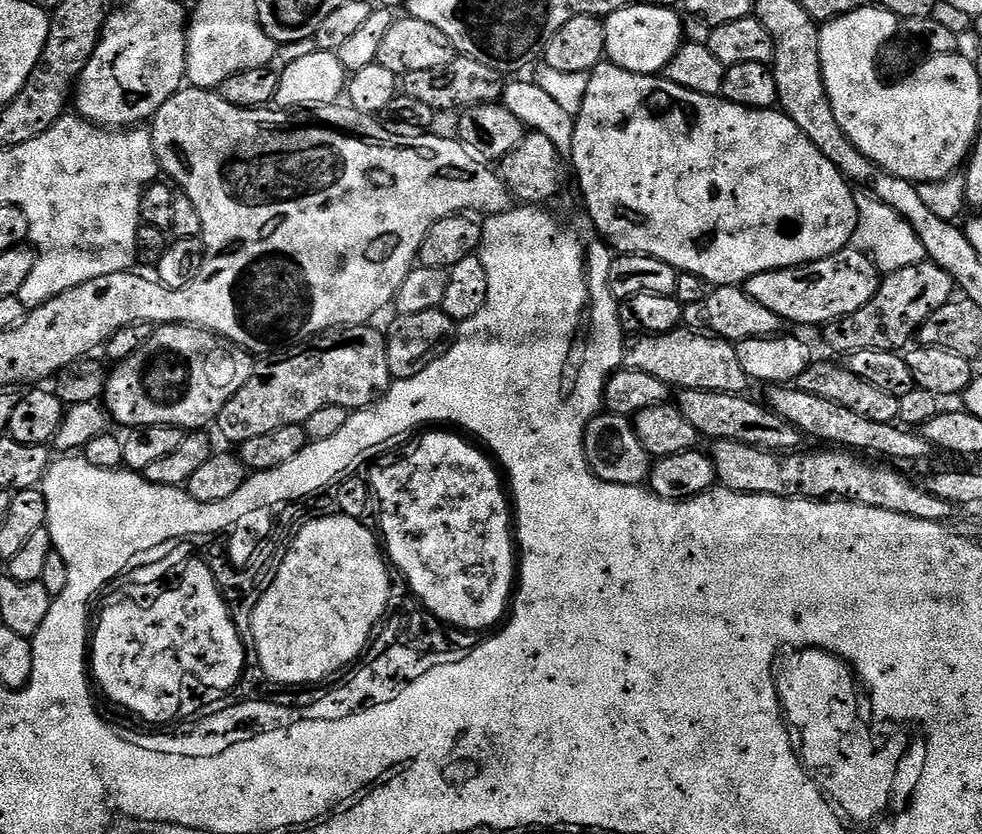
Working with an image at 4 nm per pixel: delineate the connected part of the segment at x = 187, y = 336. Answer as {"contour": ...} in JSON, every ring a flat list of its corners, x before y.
{"contour":[[162,324,153,331,142,350,109,371,102,404,109,417,115,423,117,420,124,430,150,426,204,430,215,421,222,406,226,406,226,402,230,402,230,398,238,394,242,386,246,386,246,378,250,378,253,367,254,360,249,353,224,337,217,336,215,332,194,328,190,324]]}

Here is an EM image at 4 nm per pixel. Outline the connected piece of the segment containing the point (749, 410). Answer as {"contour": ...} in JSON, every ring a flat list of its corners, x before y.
{"contour":[[679,389,675,393,674,403,678,410,682,410,682,418,700,432,701,437,709,441,733,440,746,446,761,448,766,452,787,454,797,451,801,447,802,434,790,422,786,422,771,408,763,403,755,404,747,400,747,395,722,394,710,390]]}

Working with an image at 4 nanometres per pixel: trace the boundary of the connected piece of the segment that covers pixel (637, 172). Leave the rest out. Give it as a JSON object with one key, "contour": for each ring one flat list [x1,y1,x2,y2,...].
{"contour":[[601,62,593,68,586,86,586,98,582,98,582,110,574,117,574,142,570,153,570,168,576,171,588,216,599,235,617,253,630,256,649,256,666,262,677,273,689,272,713,286,740,286,754,274,762,274,779,268,796,268,799,264,813,264,822,258,830,258,849,247,855,227,858,226,858,208,855,206,853,185,848,179,794,126,783,111,767,108,747,108,731,104,720,96,694,94,659,75,643,76,630,70,622,70,617,64]]}

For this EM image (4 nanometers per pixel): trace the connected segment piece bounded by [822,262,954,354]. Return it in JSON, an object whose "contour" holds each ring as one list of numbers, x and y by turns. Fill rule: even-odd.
{"contour":[[931,262,908,266,885,275,874,298,870,298,862,310,823,325,824,340,841,354,858,350,900,352,913,343,911,340,919,333,922,322,926,322,934,310,942,310,942,306,946,306,953,296,954,285,946,270]]}

